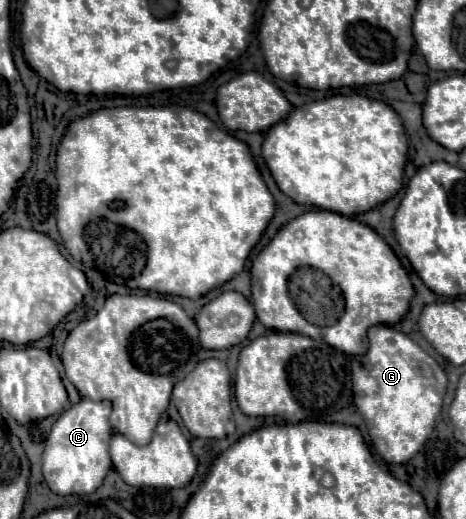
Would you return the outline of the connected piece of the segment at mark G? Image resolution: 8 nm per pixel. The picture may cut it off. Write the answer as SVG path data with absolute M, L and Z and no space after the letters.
M377 324L369 328L369 350L363 356L351 358L351 380L353 380L353 402L361 412L369 438L377 450L377 454L389 464L405 464L417 452L421 451L429 434L435 428L435 420L443 406L443 396L447 388L447 376L443 368L421 350L409 336L397 332L387 324Z

